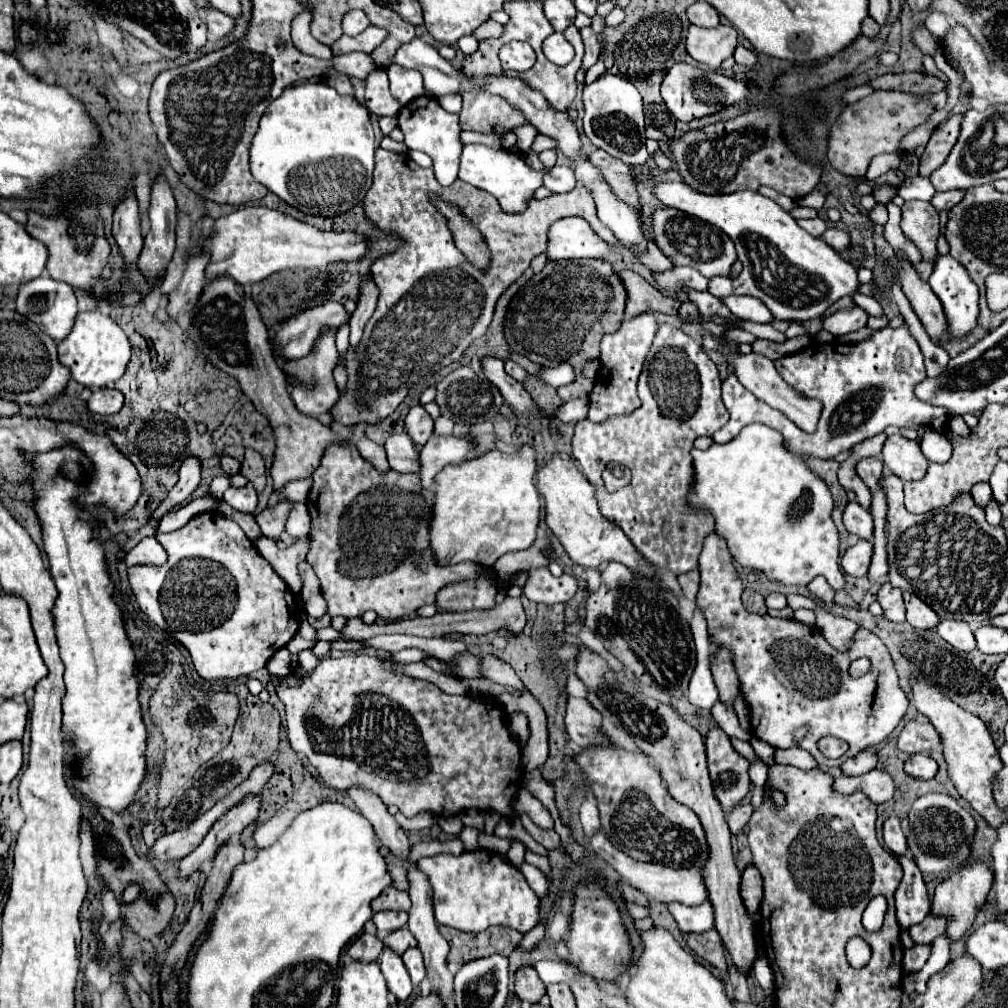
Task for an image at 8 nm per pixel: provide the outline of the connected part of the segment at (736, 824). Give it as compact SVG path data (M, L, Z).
M737 804L737 806L729 812L727 824L729 824L733 836L741 834L741 830L747 826L751 814L753 814L753 806L751 806L751 804Z

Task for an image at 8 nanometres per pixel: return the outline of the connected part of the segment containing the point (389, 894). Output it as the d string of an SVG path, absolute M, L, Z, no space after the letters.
M389 886L387 890L383 890L383 894L379 894L379 898L375 898L375 902L371 902L371 908L373 908L373 912L379 912L379 910L409 910L411 908L409 894Z

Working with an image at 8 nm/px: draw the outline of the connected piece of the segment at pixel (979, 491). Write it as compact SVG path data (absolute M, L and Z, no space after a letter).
M981 482L972 488L971 495L977 505L985 508L991 501L993 493L989 483Z

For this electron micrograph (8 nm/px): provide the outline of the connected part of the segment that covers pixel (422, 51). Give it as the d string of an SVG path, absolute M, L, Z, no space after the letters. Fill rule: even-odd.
M413 38L411 42L403 44L397 50L393 62L403 68L419 70L423 74L425 88L435 96L475 88L473 82L469 82L459 70L455 70L445 58L441 58L433 46L425 44L421 38Z

